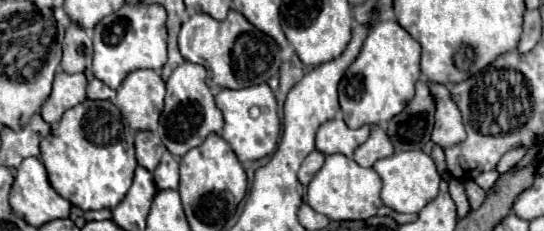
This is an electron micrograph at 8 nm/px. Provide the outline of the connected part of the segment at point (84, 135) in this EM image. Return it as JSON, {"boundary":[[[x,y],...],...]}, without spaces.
{"boundary":[[[86,99],[68,109],[52,127],[52,133],[40,143],[40,151],[50,185],[82,211],[114,209],[128,193],[134,169],[138,167],[134,157],[134,131],[110,101]]]}

